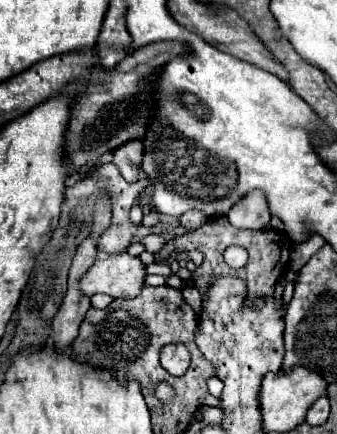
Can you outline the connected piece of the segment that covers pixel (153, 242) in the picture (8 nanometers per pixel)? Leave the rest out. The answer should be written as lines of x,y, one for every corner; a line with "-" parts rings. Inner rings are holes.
162,232
162,234
150,234
150,236
146,236
146,238
142,240
142,244
146,246
148,252
154,252
154,254
156,254
156,252
160,252
160,250
164,248
164,244
168,244
170,240
174,240
174,238
166,238
164,234
166,234
166,232

